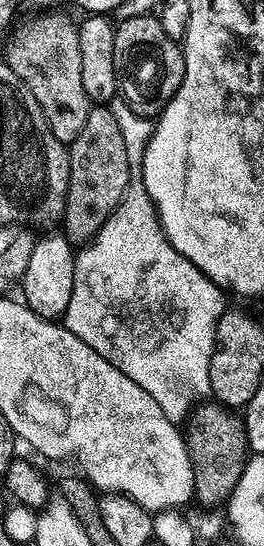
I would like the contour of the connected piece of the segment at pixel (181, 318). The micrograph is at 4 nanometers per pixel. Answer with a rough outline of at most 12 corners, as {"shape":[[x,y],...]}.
{"shape":[[134,177],[77,251],[64,325],[182,424],[210,394],[227,295]]}

